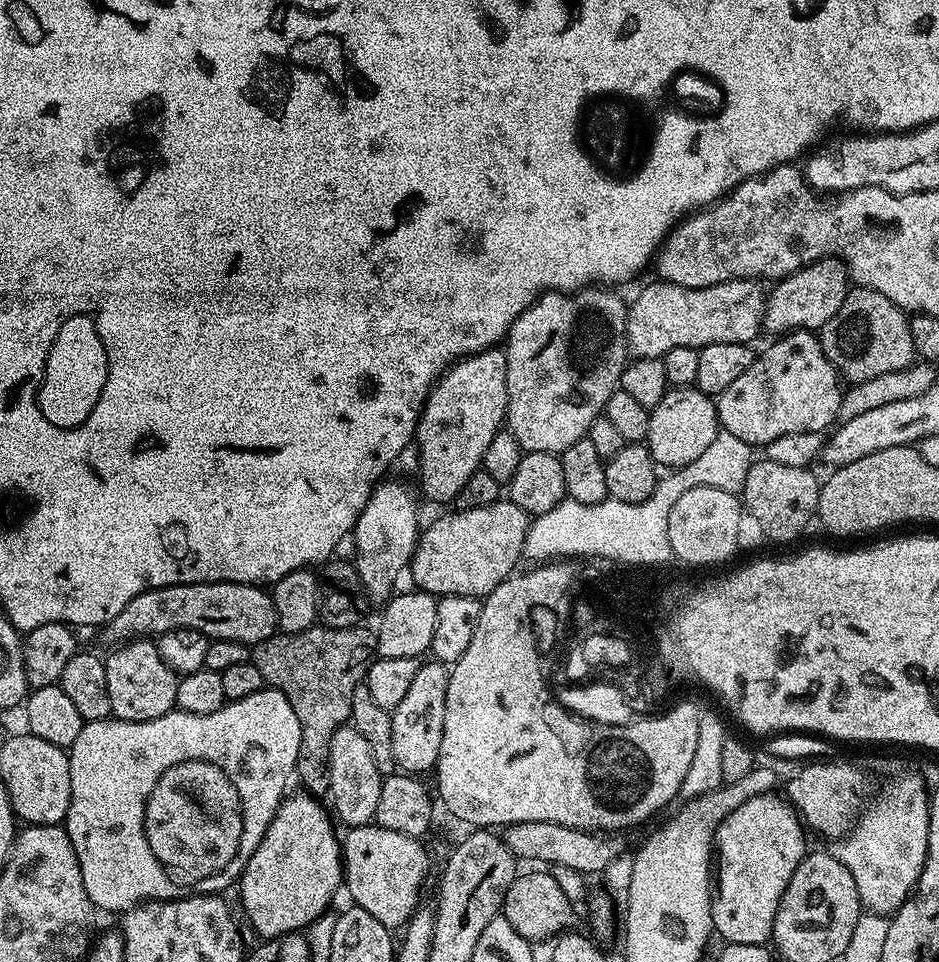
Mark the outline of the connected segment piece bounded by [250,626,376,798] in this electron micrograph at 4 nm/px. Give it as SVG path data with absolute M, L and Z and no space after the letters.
M313 626L305 632L274 635L251 649L250 659L254 666L258 666L265 685L286 694L286 702L290 702L294 714L298 714L302 742L294 776L316 798L329 795L330 738L334 738L336 731L351 721L350 702L354 698L354 690L365 683L368 665L372 663L375 652L376 637L364 626Z

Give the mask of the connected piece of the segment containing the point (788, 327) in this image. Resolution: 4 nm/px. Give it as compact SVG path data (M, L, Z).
M824 256L821 260L799 268L794 274L784 277L767 293L764 306L763 331L772 334L787 334L801 330L819 330L838 314L846 294L850 291L848 271L838 256Z

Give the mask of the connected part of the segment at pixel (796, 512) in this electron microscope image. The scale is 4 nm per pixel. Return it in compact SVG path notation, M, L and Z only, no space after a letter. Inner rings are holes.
M757 459L746 474L742 504L756 524L772 540L792 540L817 515L821 477L812 473L811 467L778 466L778 462Z

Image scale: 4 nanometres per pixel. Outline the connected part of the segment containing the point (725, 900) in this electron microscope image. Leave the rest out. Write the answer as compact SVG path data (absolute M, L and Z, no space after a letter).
M763 792L742 802L714 833L712 926L715 935L729 944L767 945L771 941L782 894L806 855L805 825L783 795L774 795Z

